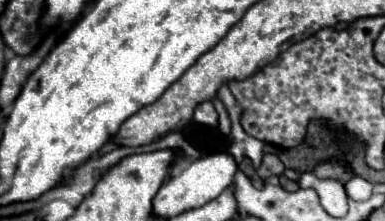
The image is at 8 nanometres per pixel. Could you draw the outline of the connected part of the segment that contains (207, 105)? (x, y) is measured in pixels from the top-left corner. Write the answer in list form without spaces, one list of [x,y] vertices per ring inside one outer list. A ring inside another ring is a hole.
[[[205,101],[205,103],[197,105],[197,109],[195,109],[195,117],[193,117],[193,119],[195,119],[199,125],[217,127],[217,119],[219,119],[219,115],[217,115],[213,103],[211,103],[211,101]]]

